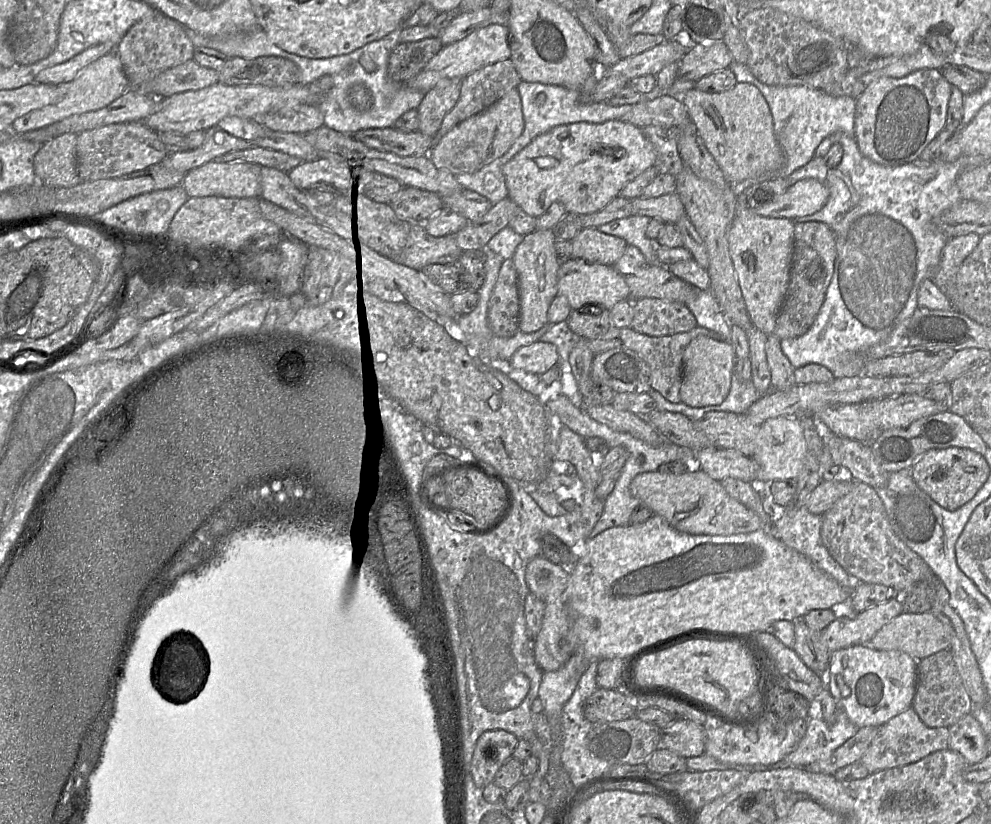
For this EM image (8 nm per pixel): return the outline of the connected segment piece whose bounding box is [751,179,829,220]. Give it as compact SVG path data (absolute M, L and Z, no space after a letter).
M803 179L790 186L775 202L751 209L772 218L796 219L819 211L829 198L827 185L816 179Z

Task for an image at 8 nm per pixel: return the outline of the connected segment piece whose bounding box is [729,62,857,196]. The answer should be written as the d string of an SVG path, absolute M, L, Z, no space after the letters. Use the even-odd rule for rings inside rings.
M732 62L729 68L739 83L754 85L766 99L773 116L775 135L785 157L783 167L776 173L765 173L733 184L733 191L737 196L753 184L774 177L786 178L796 169L806 165L813 158L818 145L827 136L842 132L855 137L857 99L849 96L832 96L823 90L806 86L767 85L756 79L746 65Z

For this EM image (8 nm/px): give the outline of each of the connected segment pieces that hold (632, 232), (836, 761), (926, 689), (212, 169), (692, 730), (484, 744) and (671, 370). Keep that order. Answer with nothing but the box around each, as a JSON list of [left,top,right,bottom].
[[597,215,662,264],[796,726,880,775],[912,650,972,728],[181,160,261,197],[658,719,705,759],[471,730,519,788],[588,326,724,403]]

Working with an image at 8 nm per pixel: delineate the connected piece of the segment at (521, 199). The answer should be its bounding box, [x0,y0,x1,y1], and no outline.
[502,119,656,217]

